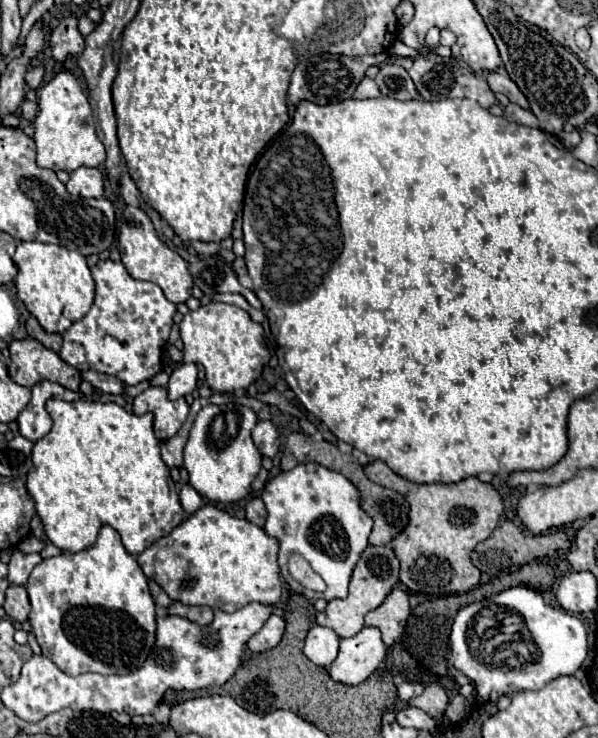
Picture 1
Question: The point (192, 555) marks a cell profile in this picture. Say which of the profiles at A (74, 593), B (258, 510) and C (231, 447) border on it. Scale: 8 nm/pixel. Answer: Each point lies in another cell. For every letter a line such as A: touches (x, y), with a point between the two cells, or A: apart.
A: touches (140, 568)
B: touches (254, 523)
C: touches (215, 504)

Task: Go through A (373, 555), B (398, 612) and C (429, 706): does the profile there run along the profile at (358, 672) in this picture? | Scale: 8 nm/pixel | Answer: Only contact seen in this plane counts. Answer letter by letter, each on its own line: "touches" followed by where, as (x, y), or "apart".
A: touches (352, 635)
B: touches (380, 633)
C: apart

